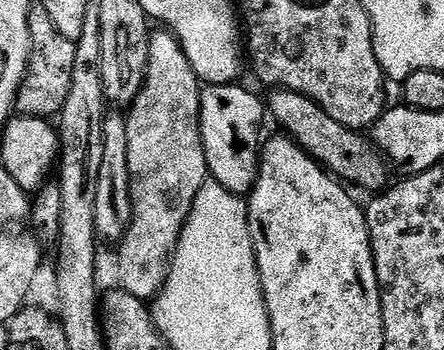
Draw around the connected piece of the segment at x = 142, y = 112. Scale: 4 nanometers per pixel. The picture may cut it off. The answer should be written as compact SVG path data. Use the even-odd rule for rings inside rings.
M168 31L157 32L149 38L145 82L132 105L128 106L125 117L127 171L133 219L129 223L129 230L116 246L116 249L118 248L116 284L144 302L156 298L165 285L165 280L169 277L169 264L173 262L173 252L177 249L183 227L191 215L195 195L199 195L205 182L210 180L207 155L203 151L201 138L202 82L197 80L195 71L177 38Z

